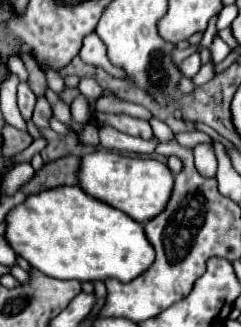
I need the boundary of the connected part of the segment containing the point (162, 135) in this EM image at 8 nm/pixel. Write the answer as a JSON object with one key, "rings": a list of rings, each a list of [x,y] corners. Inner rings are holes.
{"rings":[[[151,118],[151,126],[153,126],[153,134],[155,134],[161,142],[165,142],[165,140],[171,140],[171,138],[173,138],[173,132],[171,132],[171,130],[169,130],[169,126],[165,126],[161,120]]]}

